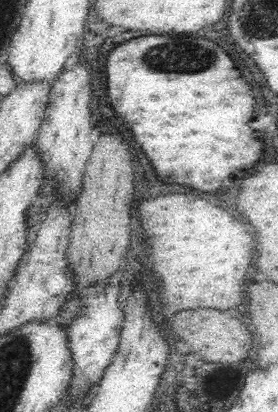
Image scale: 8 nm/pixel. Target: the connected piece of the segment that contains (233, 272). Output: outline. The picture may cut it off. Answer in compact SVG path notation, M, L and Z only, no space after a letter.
M176 193L176 195L164 195L164 197L154 197L154 199L148 199L140 205L140 219L142 219L142 225L146 229L146 235L150 237L150 247L152 247L152 257L156 257L156 263L160 263L158 267L158 277L164 277L162 279L162 285L160 285L160 299L166 307L170 309L176 309L176 311L184 311L184 309L198 309L198 307L210 307L210 309L220 309L220 311L226 311L226 309L232 309L232 307L238 307L242 301L244 301L244 289L246 289L246 279L248 279L248 271L250 271L250 265L252 267L255 264L256 245L259 240L258 231L254 228L252 223L248 221L240 221L238 217L234 217L232 213L228 213L226 209L218 207L218 205L212 205L210 201L202 199L202 197L194 197L190 193Z

